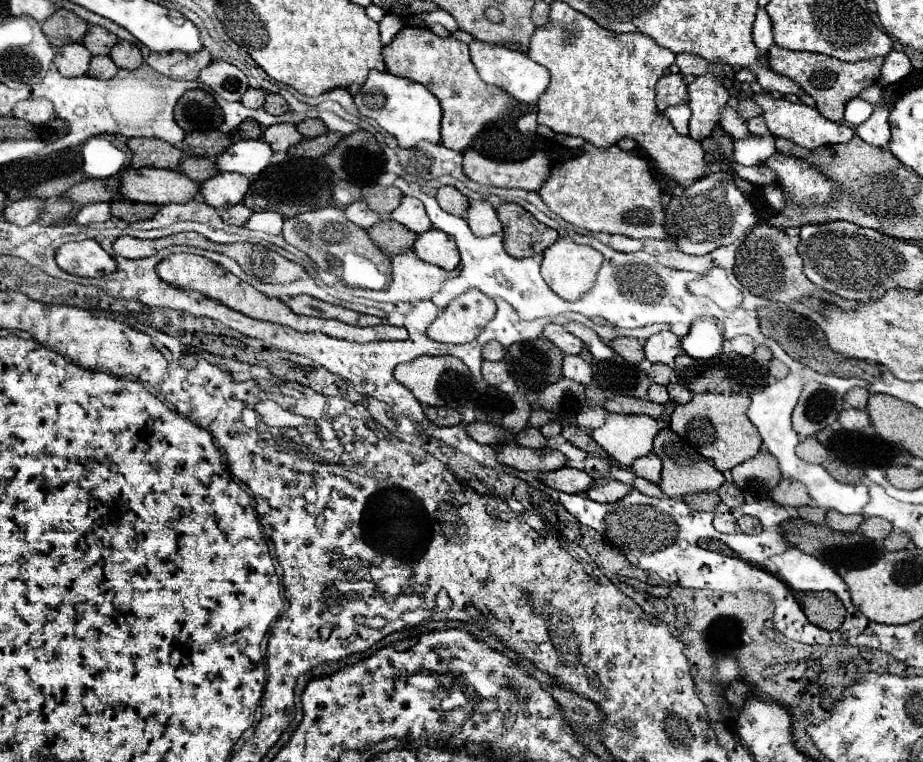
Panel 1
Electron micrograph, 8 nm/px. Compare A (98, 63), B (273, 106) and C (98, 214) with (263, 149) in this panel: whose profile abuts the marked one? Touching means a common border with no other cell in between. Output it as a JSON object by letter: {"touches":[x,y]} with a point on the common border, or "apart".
{"A":"apart","B":"apart","C":"apart"}

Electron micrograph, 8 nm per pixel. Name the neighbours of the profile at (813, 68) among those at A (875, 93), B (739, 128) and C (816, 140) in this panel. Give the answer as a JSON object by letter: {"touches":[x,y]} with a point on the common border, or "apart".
{"A":{"touches":[868,86]},"B":"apart","C":{"touches":[825,116]}}

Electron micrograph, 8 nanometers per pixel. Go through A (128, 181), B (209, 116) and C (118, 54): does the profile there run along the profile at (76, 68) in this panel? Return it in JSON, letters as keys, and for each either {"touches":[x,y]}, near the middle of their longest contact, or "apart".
{"A":"apart","B":"apart","C":"apart"}

